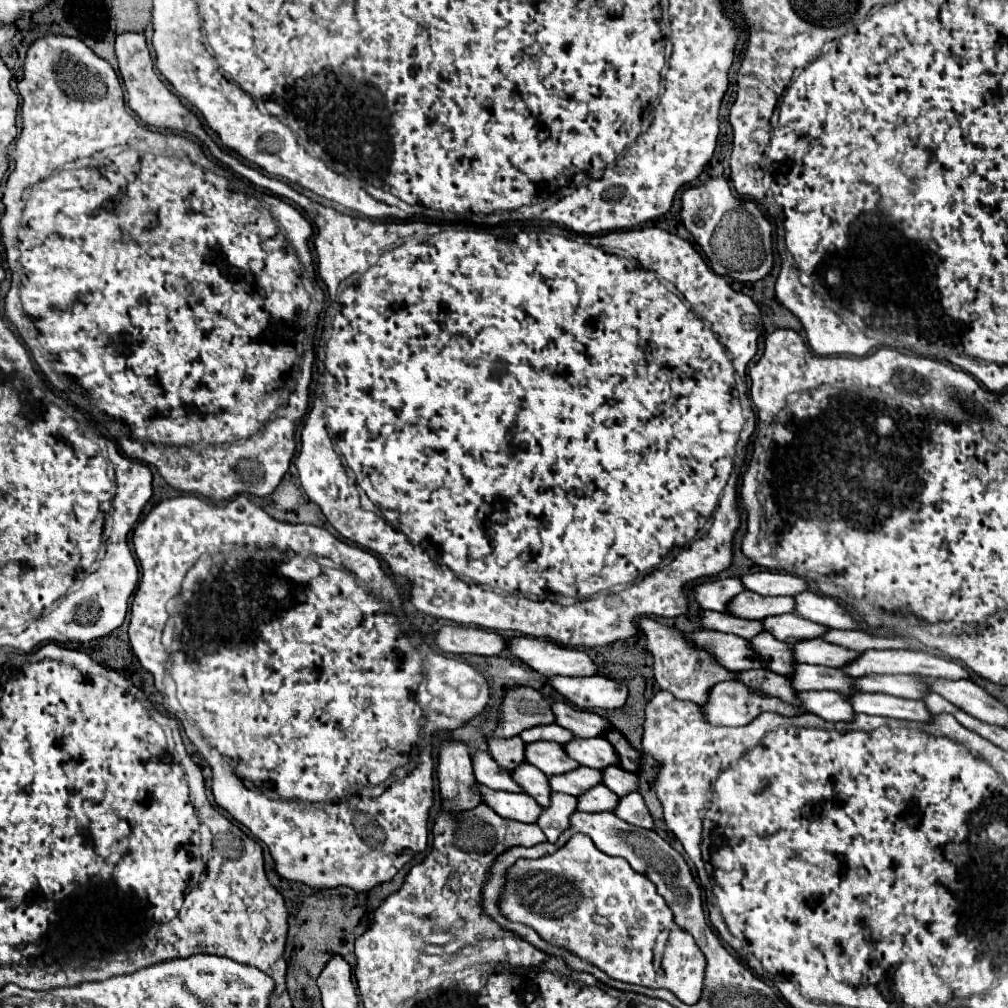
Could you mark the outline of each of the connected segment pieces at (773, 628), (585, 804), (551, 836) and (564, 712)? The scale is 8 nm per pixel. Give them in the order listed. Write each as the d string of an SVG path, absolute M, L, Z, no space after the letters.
M788 613L788 615L774 615L764 619L766 631L770 631L776 639L786 641L786 643L796 643L796 641L806 641L806 639L818 639L822 633L828 631L828 627L808 621L800 617L798 613Z
M596 785L588 793L578 797L578 811L584 811L584 813L610 811L612 813L616 809L616 801L620 801L616 793L612 793L606 785Z
M552 793L550 807L542 811L538 827L546 833L550 843L556 843L560 833L568 827L568 817L576 811L576 797L566 793Z
M564 701L554 703L552 711L556 715L556 723L564 729L570 729L576 737L588 739L588 737L602 737L608 729L612 729L610 721L596 715L594 711L572 707Z

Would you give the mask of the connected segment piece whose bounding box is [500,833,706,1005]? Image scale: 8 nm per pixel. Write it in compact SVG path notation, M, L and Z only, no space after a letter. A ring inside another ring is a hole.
M576 833L554 855L546 855L542 859L518 859L516 865L512 865L508 871L508 883L504 887L500 909L510 921L534 927L544 937L544 941L560 945L574 955L598 965L612 979L654 989L668 989L686 1005L694 1005L698 997L702 997L706 959L694 943L694 937L674 923L670 907L656 893L656 887L648 877L636 873L624 859L604 855L596 849L596 845L592 845L592 839L582 833ZM662 929L670 931L670 939L666 943L662 959L664 975L658 975L652 965L652 949L656 943L656 935Z

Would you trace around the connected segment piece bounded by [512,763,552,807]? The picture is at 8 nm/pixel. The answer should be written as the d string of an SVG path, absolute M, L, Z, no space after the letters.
M524 763L516 771L512 771L512 777L524 789L524 793L532 795L538 801L538 805L548 807L548 793L552 793L552 789L544 773L540 773L534 765Z

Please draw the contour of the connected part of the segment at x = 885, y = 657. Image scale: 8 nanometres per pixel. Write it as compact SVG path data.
M864 651L860 659L852 661L852 665L842 667L852 677L866 677L874 673L908 673L908 675L922 675L934 679L970 679L966 667L956 661L938 657L928 651Z

